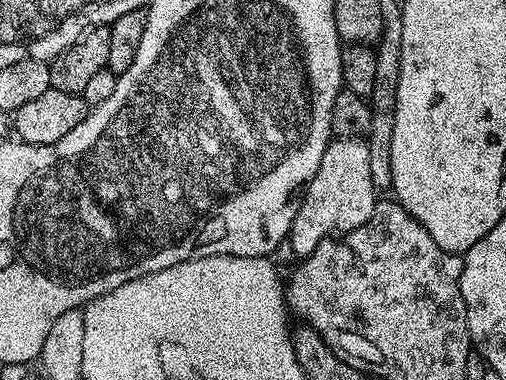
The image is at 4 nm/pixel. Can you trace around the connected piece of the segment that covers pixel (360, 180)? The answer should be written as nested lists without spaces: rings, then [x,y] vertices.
[[[336,137],[329,141],[322,155],[322,163],[318,163],[318,171],[304,186],[300,204],[296,207],[290,234],[293,254],[300,259],[309,257],[318,247],[318,243],[329,240],[333,235],[343,235],[362,227],[362,223],[370,219],[377,200],[378,190],[374,187],[374,179],[370,179],[370,151],[367,140],[359,137]]]

